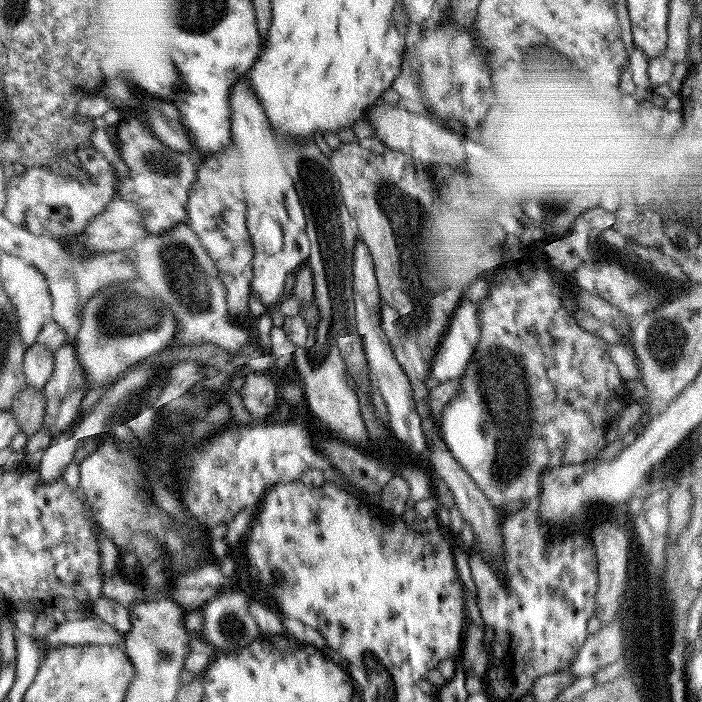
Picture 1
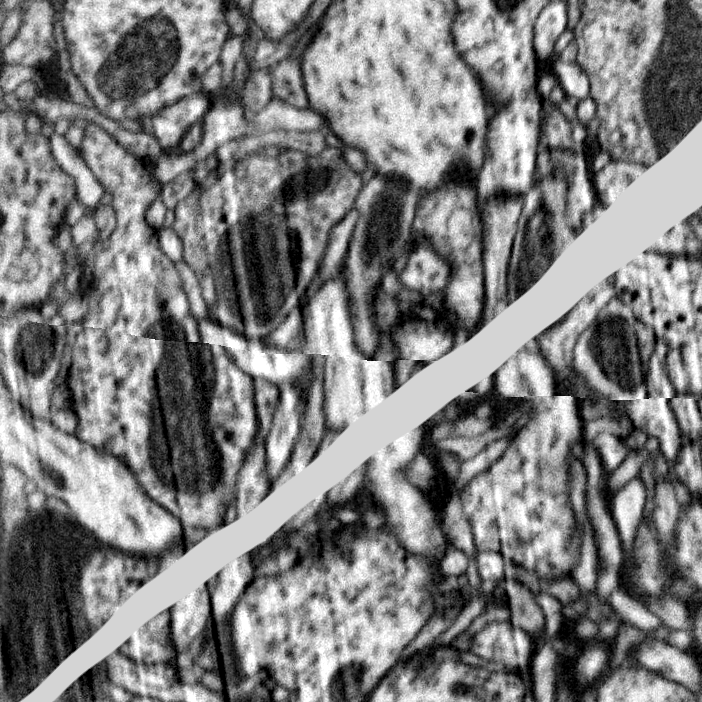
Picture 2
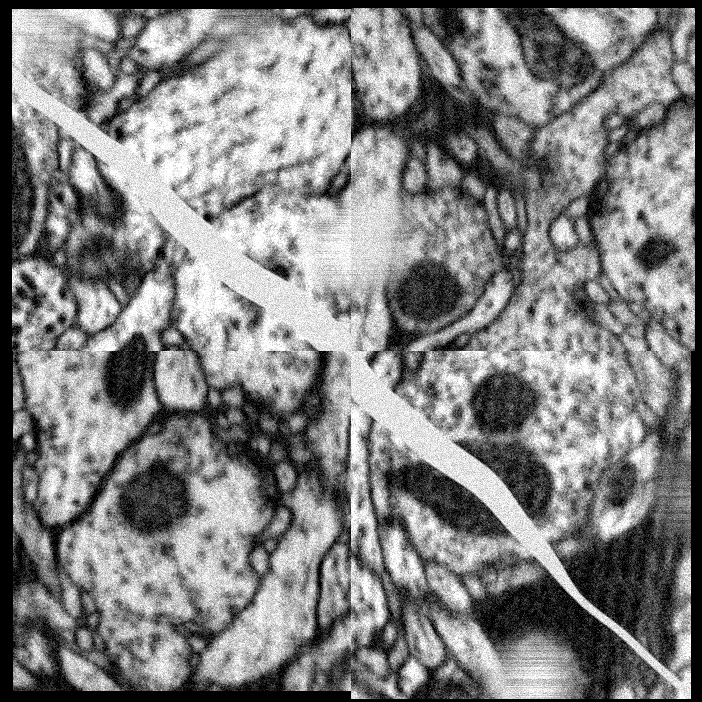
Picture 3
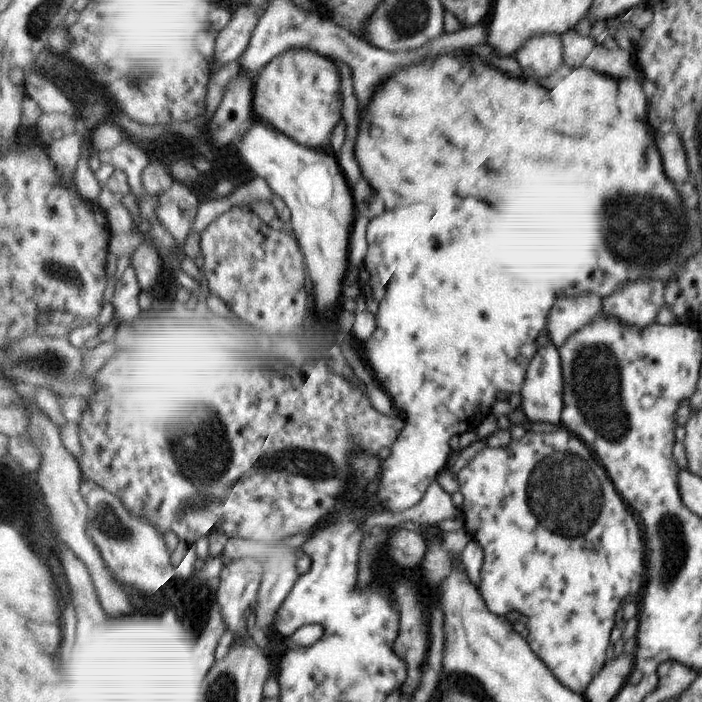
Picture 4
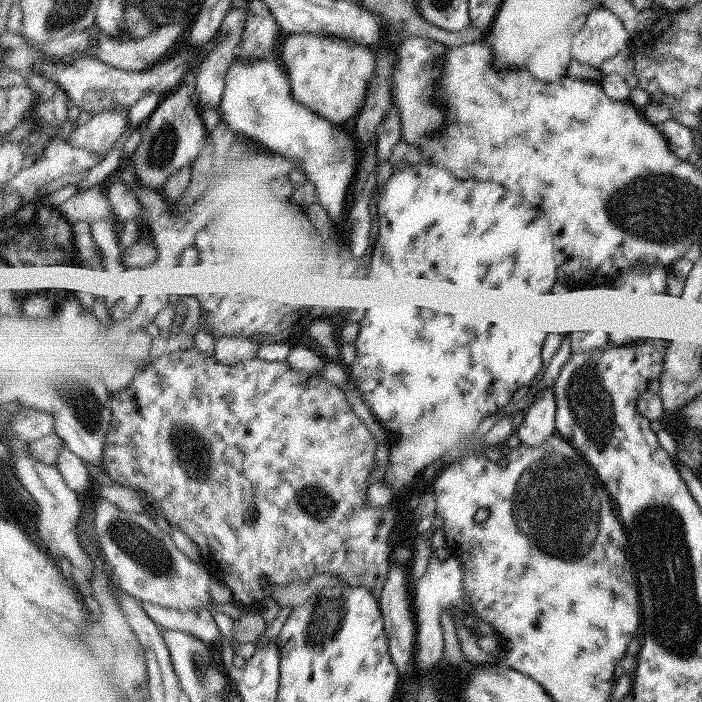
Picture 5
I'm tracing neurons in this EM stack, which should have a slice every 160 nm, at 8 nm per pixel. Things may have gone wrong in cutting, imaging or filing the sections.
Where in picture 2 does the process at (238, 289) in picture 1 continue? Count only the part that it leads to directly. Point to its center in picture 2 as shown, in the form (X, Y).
(519, 507)

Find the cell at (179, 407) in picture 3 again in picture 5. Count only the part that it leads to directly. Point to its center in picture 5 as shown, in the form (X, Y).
(541, 420)

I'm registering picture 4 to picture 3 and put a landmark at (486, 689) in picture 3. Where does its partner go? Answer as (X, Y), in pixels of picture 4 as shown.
(214, 645)

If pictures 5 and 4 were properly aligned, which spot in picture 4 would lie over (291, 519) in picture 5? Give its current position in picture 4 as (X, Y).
(314, 494)

